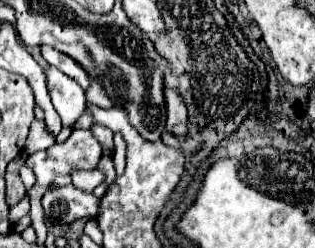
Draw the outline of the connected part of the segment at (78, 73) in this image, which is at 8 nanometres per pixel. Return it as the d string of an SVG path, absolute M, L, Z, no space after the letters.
M42 45L42 55L44 55L44 59L50 65L58 67L62 73L66 73L74 81L78 81L82 89L88 89L90 87L90 75L88 75L88 71L76 59L72 59L70 55L66 55L66 53L50 47L50 45Z

